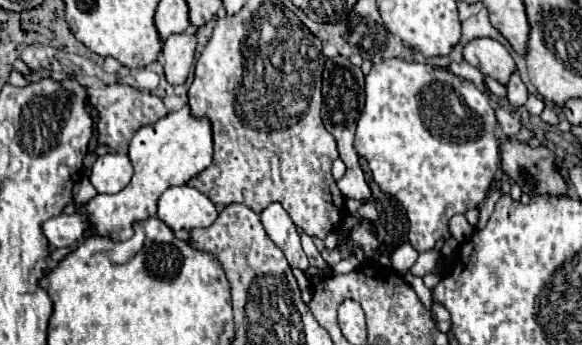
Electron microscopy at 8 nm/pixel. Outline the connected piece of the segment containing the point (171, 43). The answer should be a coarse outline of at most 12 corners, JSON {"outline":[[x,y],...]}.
{"outline":[[194,33],[170,35],[162,47],[170,85],[188,79],[196,49]]}

